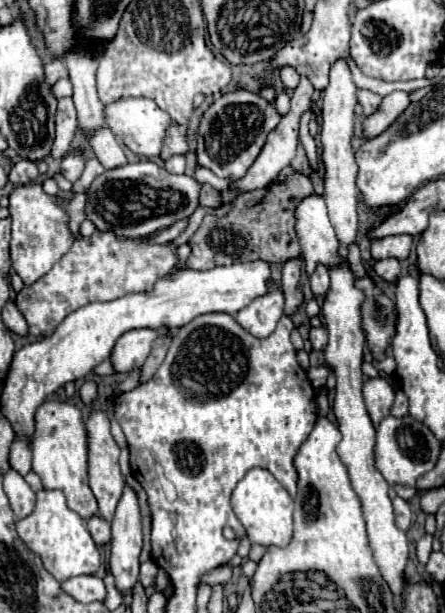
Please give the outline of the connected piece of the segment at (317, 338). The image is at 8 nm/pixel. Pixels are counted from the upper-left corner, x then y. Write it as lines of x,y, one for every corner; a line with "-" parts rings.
311,327
309,339
311,339
313,351
323,351
325,345
327,345
327,331
325,331
325,327
319,327
319,329
313,329
313,327

